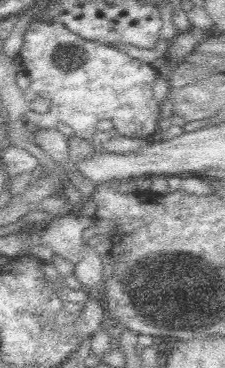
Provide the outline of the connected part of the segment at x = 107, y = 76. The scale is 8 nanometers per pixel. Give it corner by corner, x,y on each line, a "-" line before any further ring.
38,19
28,24
19,54
22,56
25,73
30,78
30,85
25,91
27,98
30,100
43,98
51,103
49,112
40,114
31,110
25,114
23,122
32,129
57,129
59,122
63,122
73,129
74,136
89,141
92,141
91,138
98,130
99,120
112,121
113,133
120,136
145,140
147,136
156,136
159,131
158,122
162,114
160,103
155,100
153,94
153,85
159,76
158,69
153,68
151,63
140,61
137,53
125,53
111,45
81,38
56,19
49,24

